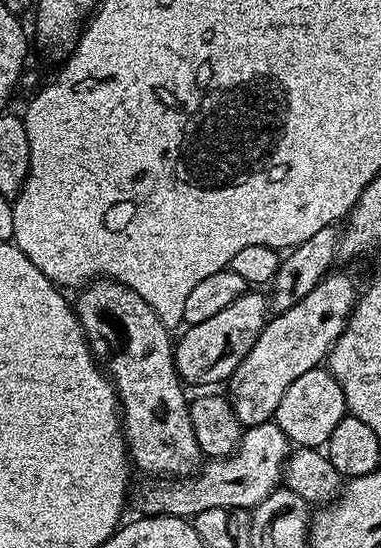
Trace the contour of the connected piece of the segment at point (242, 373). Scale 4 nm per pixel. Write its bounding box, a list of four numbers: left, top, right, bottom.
[227,273,359,427]

